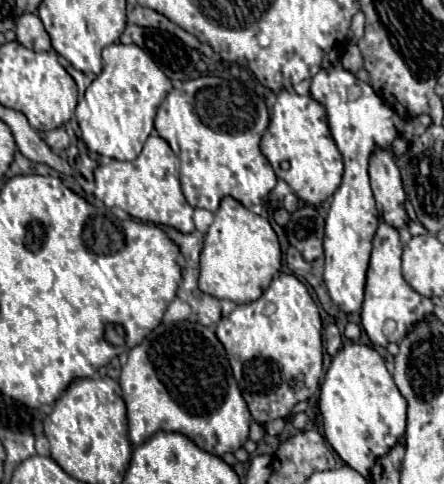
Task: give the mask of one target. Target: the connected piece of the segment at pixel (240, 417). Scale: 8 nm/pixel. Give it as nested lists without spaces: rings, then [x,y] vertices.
[[[190,321],[158,325],[140,345],[130,349],[118,383],[128,407],[128,433],[134,445],[140,445],[150,435],[164,429],[184,433],[194,439],[198,447],[220,457],[224,453],[234,453],[248,439],[250,411],[232,375],[226,351],[210,327]]]

